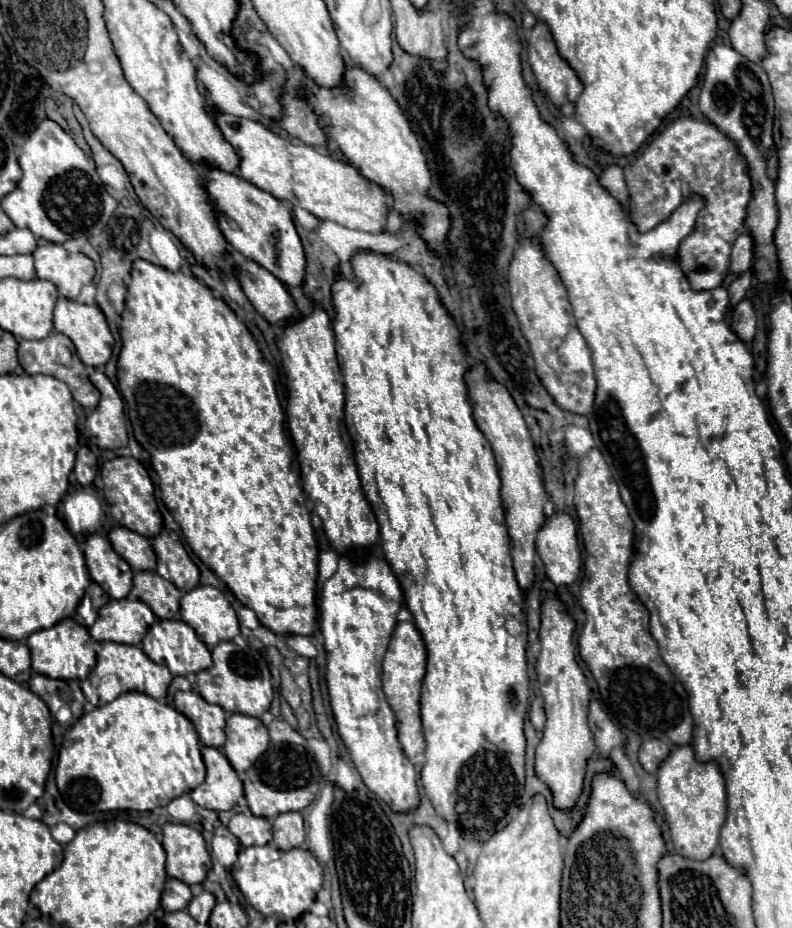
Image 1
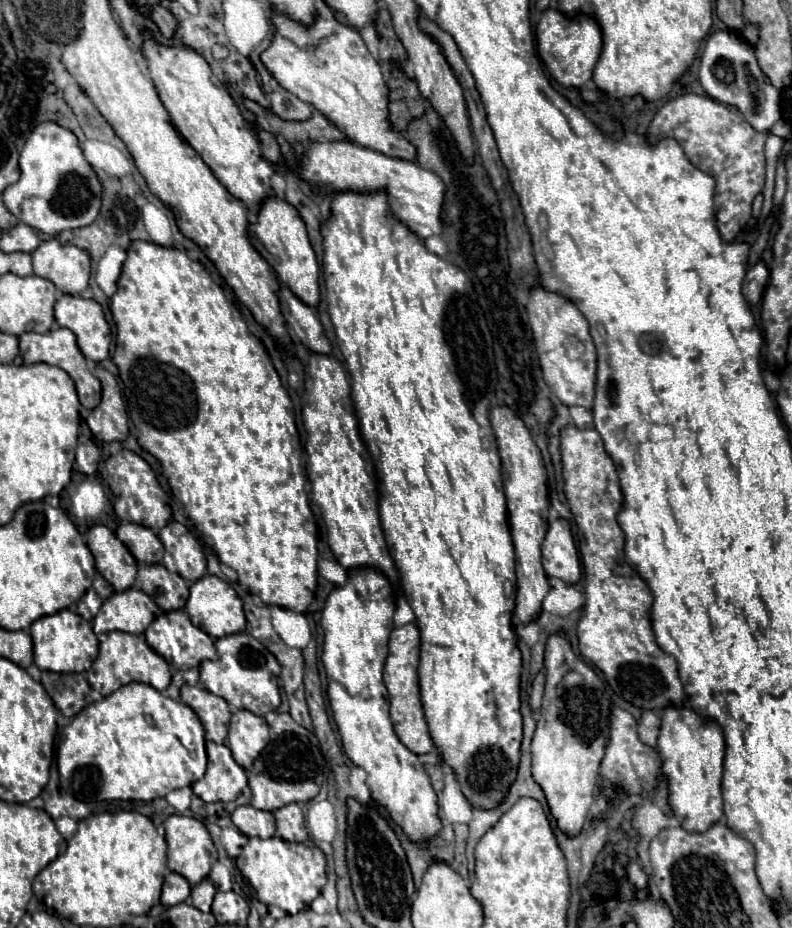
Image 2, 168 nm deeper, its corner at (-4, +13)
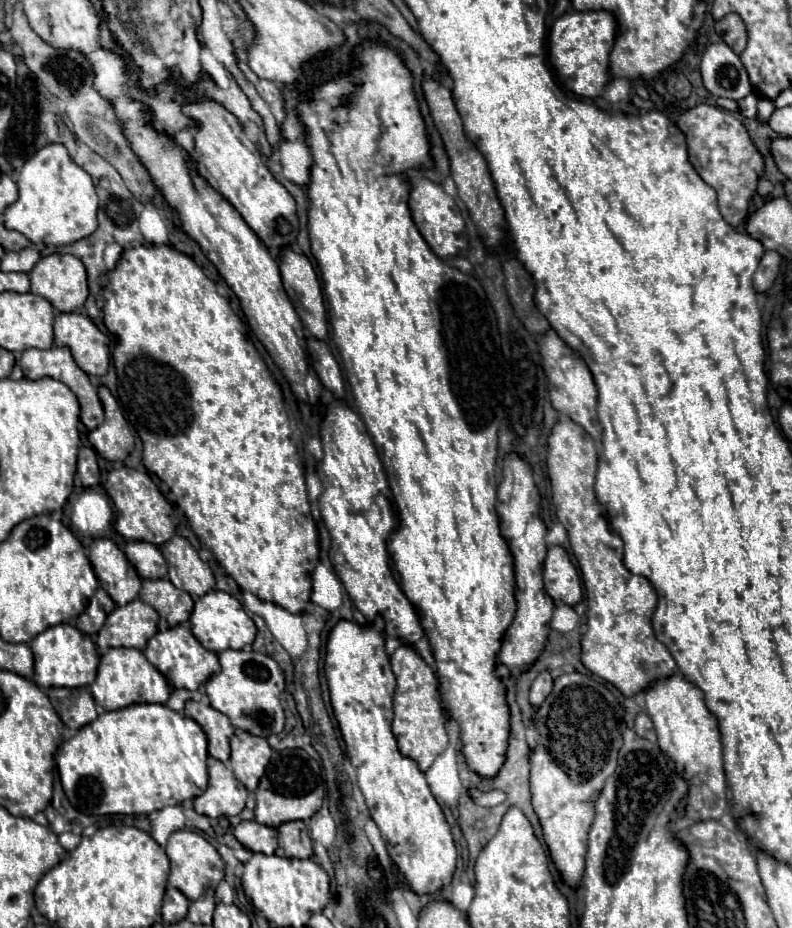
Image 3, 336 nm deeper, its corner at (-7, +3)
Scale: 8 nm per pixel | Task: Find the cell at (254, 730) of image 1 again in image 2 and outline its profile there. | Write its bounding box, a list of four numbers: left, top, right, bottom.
[227,710,269,768]

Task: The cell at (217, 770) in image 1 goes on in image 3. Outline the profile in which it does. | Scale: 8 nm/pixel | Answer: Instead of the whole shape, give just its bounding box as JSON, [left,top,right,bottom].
[194,758,248,818]

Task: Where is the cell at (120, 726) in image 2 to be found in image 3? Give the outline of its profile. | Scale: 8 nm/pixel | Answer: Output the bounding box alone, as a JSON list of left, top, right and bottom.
[56,704,208,814]

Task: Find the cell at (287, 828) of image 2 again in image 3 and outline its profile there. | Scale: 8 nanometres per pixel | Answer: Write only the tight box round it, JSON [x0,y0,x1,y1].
[278,820,312,858]

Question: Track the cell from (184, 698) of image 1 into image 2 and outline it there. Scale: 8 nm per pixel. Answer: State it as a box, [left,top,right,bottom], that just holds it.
[181,684,229,744]

